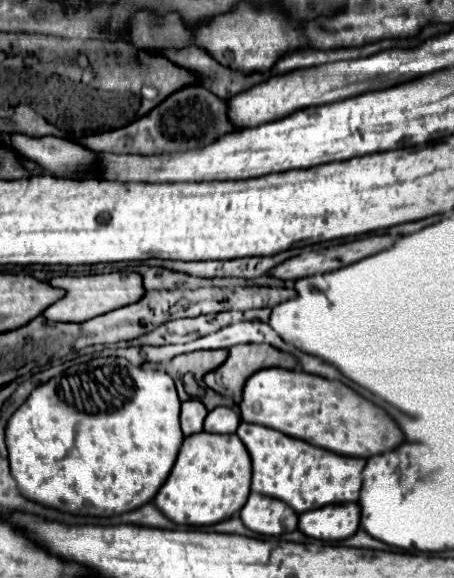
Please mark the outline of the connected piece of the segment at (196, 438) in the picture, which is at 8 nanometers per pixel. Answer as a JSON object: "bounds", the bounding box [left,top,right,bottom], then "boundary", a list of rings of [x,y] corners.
{"bounds":[154,431,250,525],"boundary":[[[200,431],[184,439],[178,459],[154,497],[156,507],[178,525],[214,525],[230,519],[244,507],[250,495],[250,455],[238,435],[216,435]]]}

